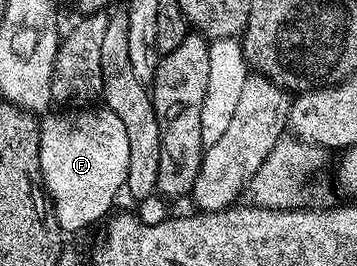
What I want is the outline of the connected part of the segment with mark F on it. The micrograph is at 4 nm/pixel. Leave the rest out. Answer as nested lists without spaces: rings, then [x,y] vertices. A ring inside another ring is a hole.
[[[96,105],[91,109],[56,109],[40,119],[40,168],[44,178],[44,190],[48,193],[56,223],[61,231],[80,231],[100,218],[103,220],[113,210],[111,207],[116,194],[125,190],[129,152],[126,128],[122,126],[118,113],[106,106]]]

